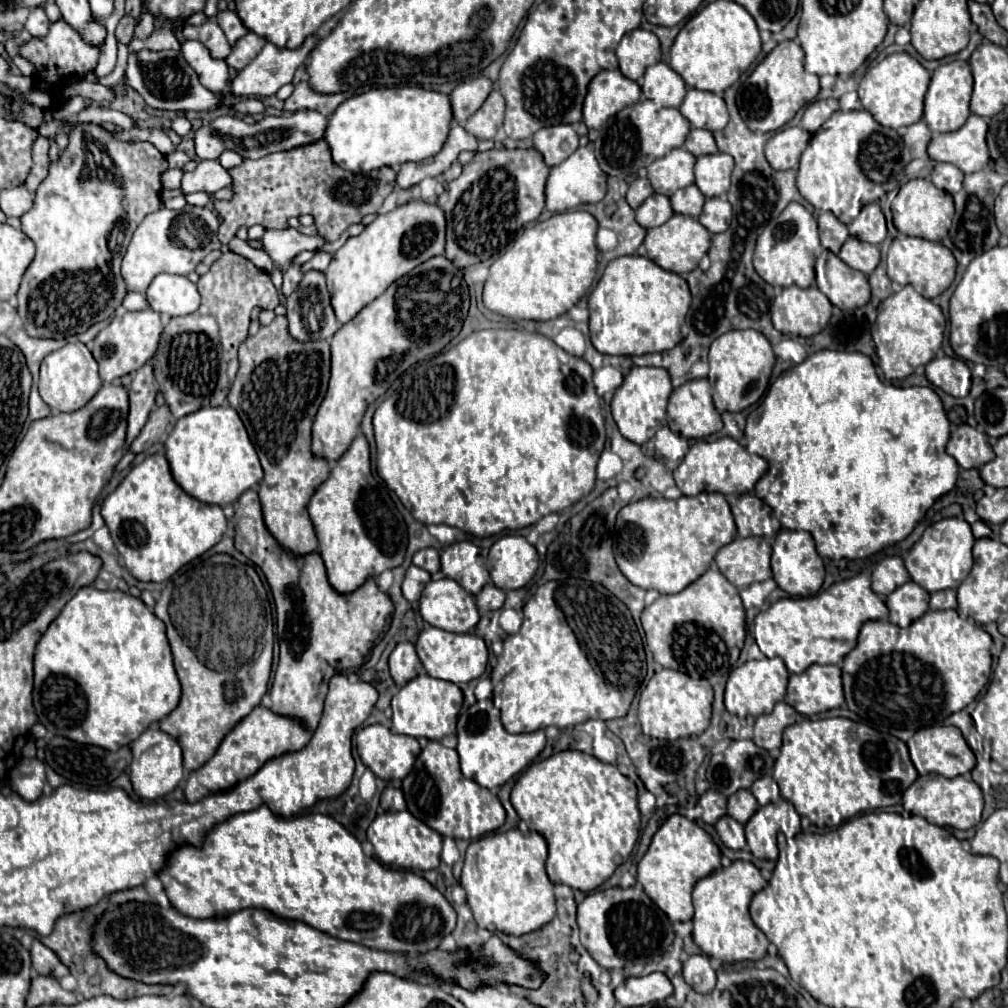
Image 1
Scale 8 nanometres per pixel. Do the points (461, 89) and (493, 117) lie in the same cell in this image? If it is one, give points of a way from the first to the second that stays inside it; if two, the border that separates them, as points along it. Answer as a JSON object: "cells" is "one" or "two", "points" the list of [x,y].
{"cells":"two","points":[[463,125],[464,122],[469,120],[469,117],[472,117],[479,110],[479,107],[483,105],[489,93],[496,86]]}

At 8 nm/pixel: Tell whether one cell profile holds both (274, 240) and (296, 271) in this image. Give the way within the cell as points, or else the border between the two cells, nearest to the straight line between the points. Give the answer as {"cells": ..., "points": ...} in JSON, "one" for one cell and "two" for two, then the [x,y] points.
{"cells":"two","points":[[286,296],[282,292],[282,274],[283,271],[287,270],[291,264]]}

